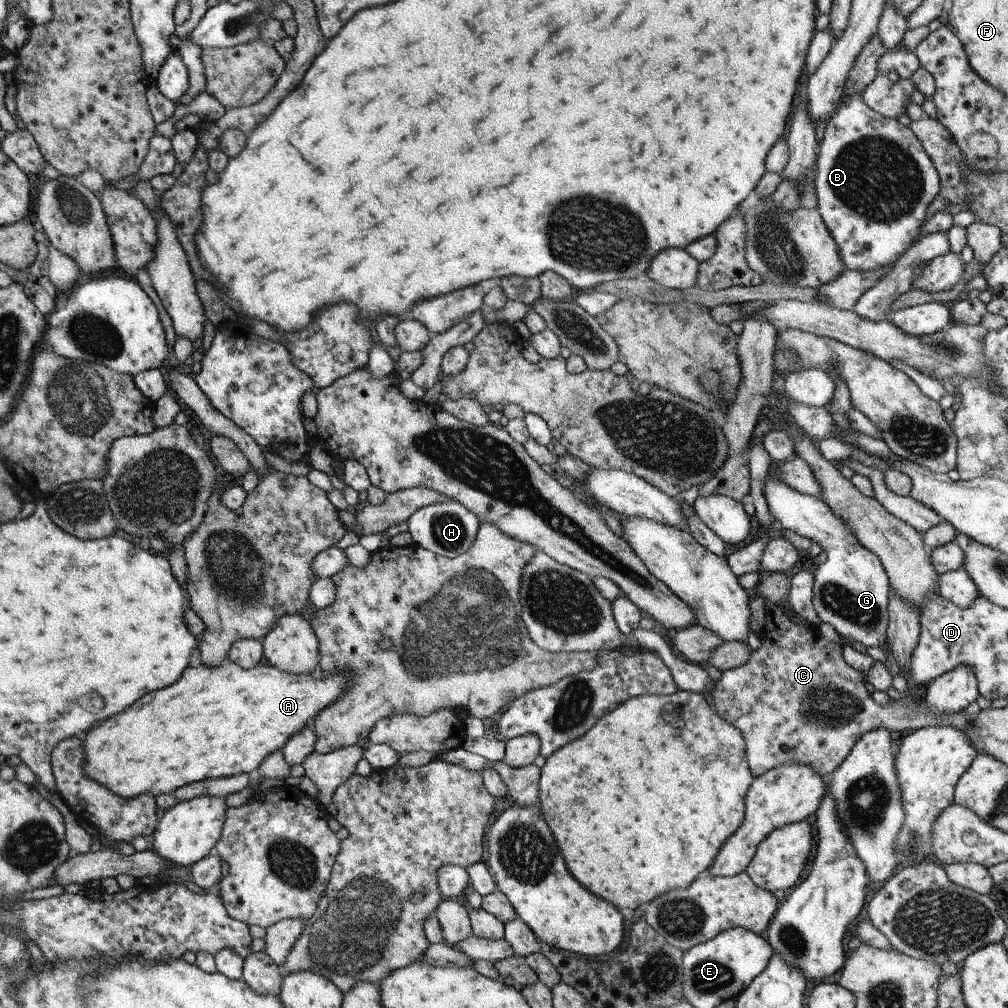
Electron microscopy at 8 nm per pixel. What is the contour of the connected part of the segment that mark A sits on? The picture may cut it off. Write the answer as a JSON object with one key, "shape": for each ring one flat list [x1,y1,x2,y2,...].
{"shape":[[227,657,220,666,216,668,208,668,208,666,200,665,198,668,192,668,189,666,185,670,186,676,182,676,178,680,178,684,172,684,170,688,162,688,158,692,150,692,150,696,144,696,142,700,138,700,138,704,130,706,126,712,118,714,118,716,112,716,110,720,106,720,104,724,100,724,96,730,90,729,86,734,82,736,82,748,84,748,84,772,88,778,96,780,98,784,106,786,110,792,120,796,120,798,126,798,126,800,132,800,132,798,138,798,142,796,142,792,150,792,152,796,160,794,170,794,186,786,188,784,197,783,198,781,212,780,218,778,229,778,237,776,238,774,256,773,260,762,270,754,270,752,276,752,281,750,284,744,300,730,304,730,307,725,312,723,312,720,321,712,334,704,346,690,348,686,352,684,352,672,350,670,340,670,340,672,334,672,334,676,321,676,321,672,316,674,290,674,288,672,282,672,270,664,258,664,258,666,244,669,238,664,232,662]]}

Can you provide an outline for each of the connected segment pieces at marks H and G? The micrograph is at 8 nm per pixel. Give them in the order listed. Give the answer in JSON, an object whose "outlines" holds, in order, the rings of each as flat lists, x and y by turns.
{"outlines":[[[450,499,415,511,407,523,415,545,445,558,456,558,464,552,469,552,470,548,473,547,477,533,481,529,482,521,464,505]],[[774,465,772,466,771,474,768,475,768,478,766,478,766,482,764,482,764,498,766,498,766,502,768,502,768,508,770,508,770,515,772,521,778,521,784,529,786,530,796,530,798,534,803,535,809,535,811,540,816,545,815,550,816,551,826,551,826,554,828,555,828,558,826,559,826,562,822,562,820,566,818,566,813,573,814,581,813,581,813,590,812,590,812,602,814,604,814,620,816,622,822,622,822,623,828,623,830,624,834,630,842,638,844,638,847,642,854,643,858,642,858,644,864,645,867,647,880,647,884,646,884,644,887,643,887,630,888,630,888,622,889,622,889,609,888,609,888,602,890,602,890,592,891,587,889,584,888,576,886,575,885,569,883,568,883,565,880,562,880,558,874,554,874,552,870,552,870,550,867,550,862,546,862,544,859,544,858,540,856,540,856,536,852,534,852,530,850,530,850,526,842,520,842,518,838,518,834,512,830,512,830,508,828,508,828,504,824,502,824,500,820,500,820,498,816,496,806,495,806,494,800,494,800,492,796,492,794,488,790,488,786,482,782,482,778,476,773,474]]]}

